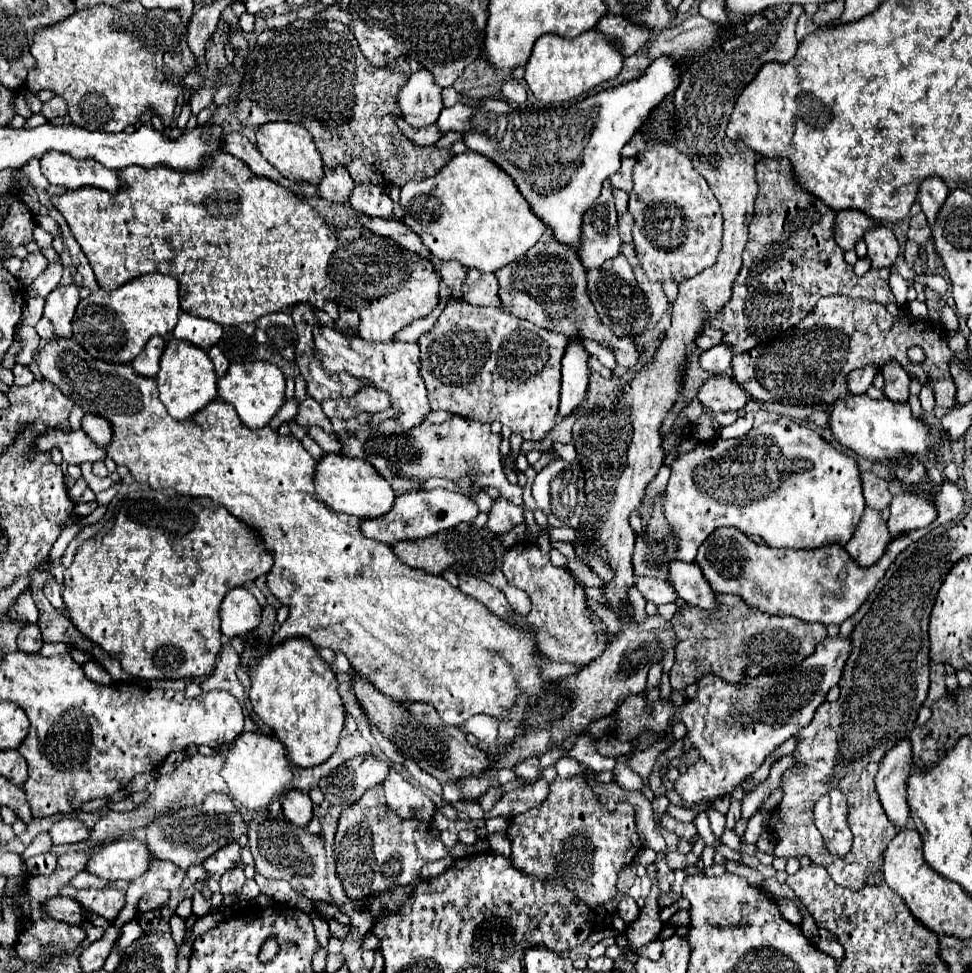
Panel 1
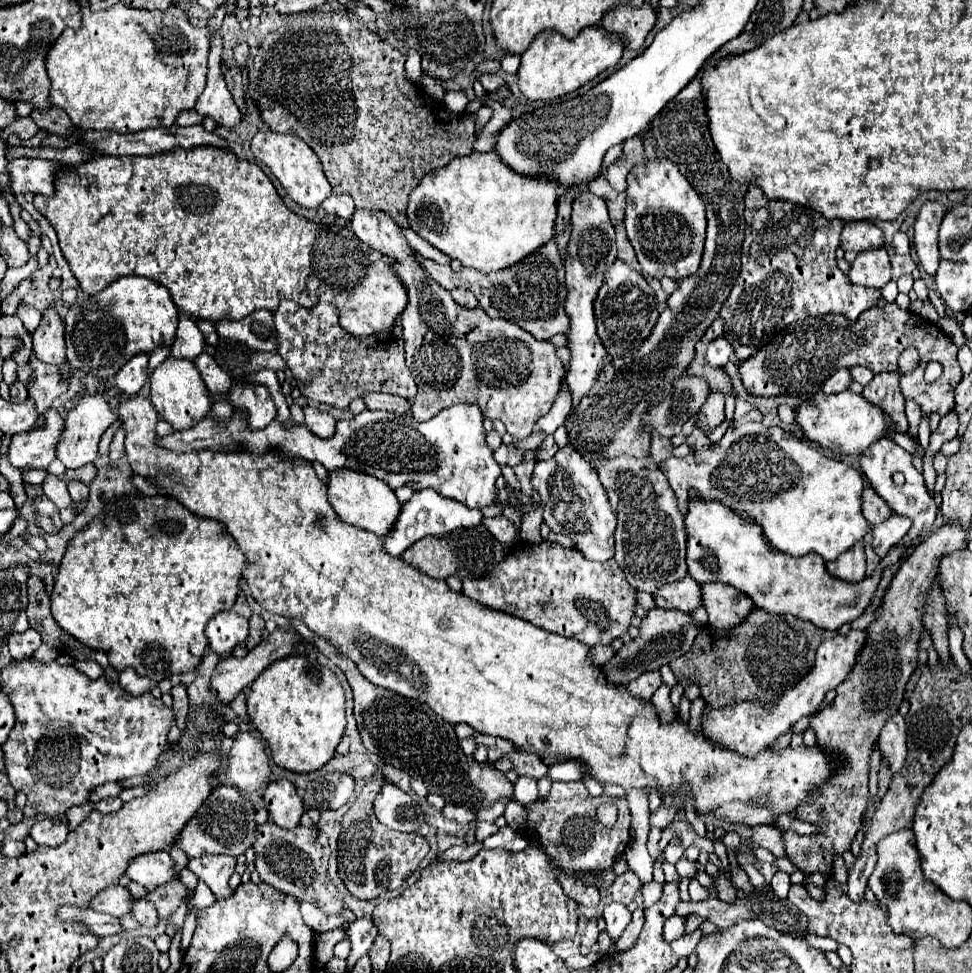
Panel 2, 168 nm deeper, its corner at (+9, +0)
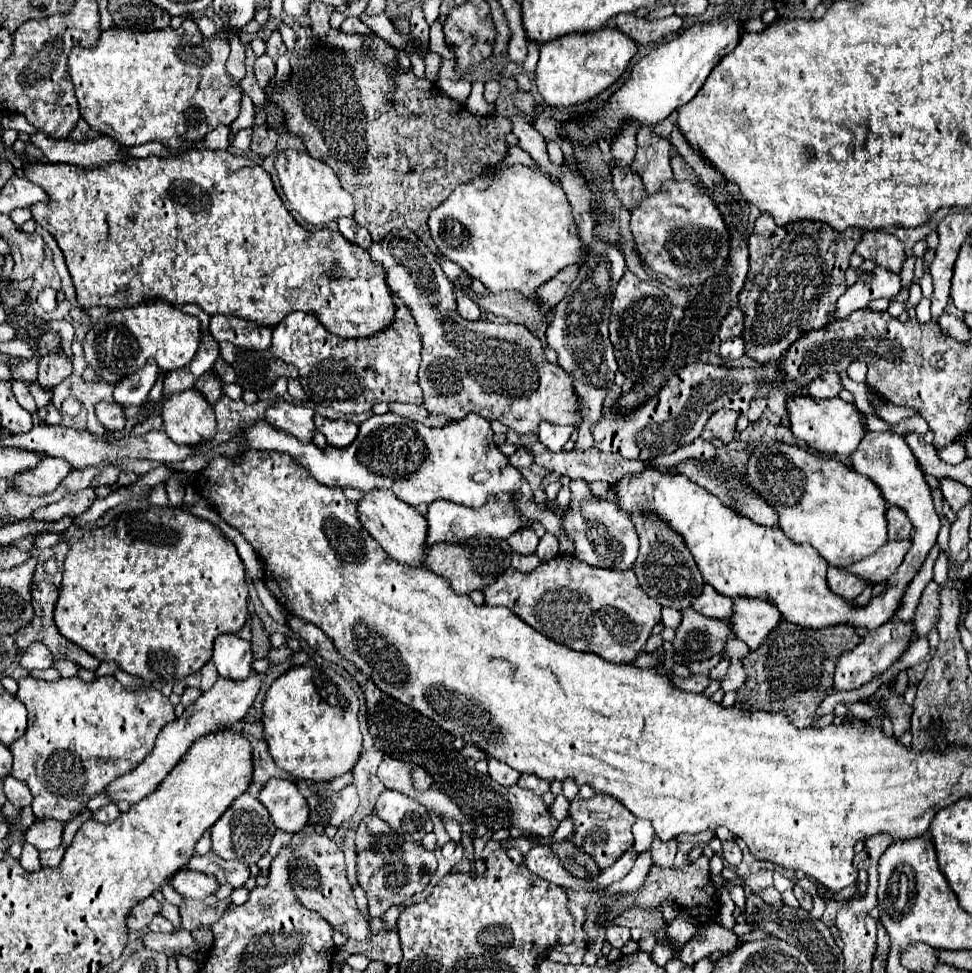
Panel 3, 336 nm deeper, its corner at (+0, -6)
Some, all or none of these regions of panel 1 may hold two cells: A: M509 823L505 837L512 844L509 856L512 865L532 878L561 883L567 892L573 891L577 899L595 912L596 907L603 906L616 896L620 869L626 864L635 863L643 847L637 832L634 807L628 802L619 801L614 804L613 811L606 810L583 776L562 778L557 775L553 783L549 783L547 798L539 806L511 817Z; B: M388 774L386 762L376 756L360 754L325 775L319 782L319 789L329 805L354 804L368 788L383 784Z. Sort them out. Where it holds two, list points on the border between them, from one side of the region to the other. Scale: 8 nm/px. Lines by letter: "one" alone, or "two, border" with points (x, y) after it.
A: one
B: one

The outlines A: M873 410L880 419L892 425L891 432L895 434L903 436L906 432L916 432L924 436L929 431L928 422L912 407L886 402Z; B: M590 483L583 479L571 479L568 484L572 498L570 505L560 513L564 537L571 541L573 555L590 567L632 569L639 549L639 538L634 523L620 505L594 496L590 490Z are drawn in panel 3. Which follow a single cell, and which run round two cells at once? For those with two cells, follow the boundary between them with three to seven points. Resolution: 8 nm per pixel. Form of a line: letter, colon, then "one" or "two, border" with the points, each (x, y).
A: two, border (919, 414), (902, 419), (892, 425)
B: one

